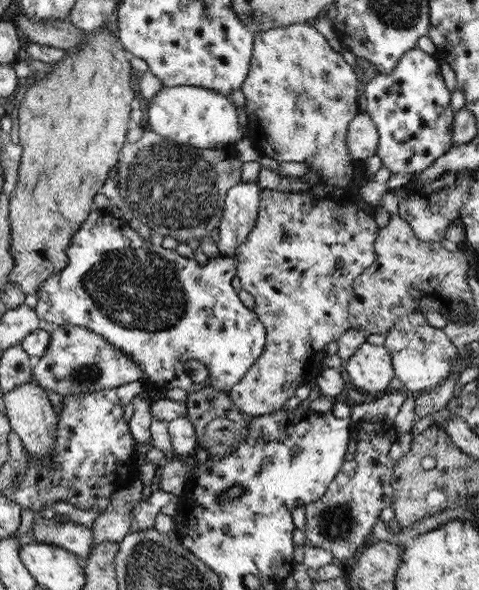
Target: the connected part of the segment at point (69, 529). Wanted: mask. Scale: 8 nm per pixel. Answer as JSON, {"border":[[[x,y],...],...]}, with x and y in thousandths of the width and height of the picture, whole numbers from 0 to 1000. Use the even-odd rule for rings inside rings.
{"border":[[[77,873],[67,900],[71,917],[119,924],[150,934],[171,949],[198,927],[192,893],[184,895],[152,883],[121,886],[115,880],[94,880]]]}

